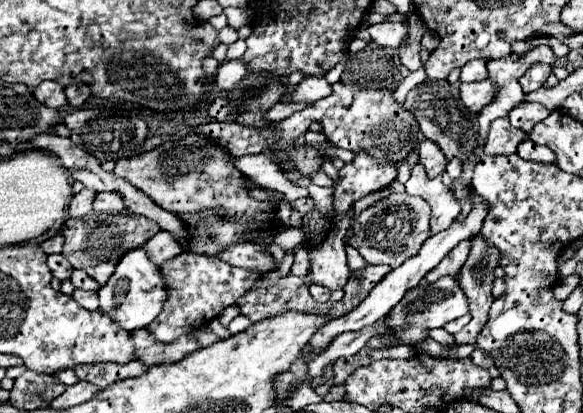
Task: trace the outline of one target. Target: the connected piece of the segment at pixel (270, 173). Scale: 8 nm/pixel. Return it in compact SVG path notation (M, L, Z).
M259 153L259 155L245 155L235 161L235 167L245 173L253 183L263 185L265 189L281 191L289 201L295 201L299 197L307 197L309 191L293 185L279 169L277 161L271 157L271 153Z

